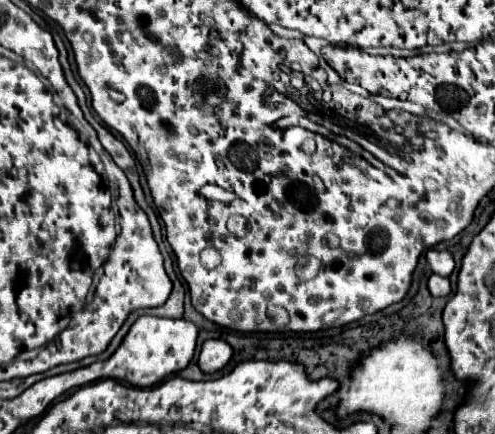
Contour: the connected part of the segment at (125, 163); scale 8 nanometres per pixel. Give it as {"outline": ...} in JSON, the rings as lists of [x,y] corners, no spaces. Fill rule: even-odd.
{"outline":[[[85,96],[79,100],[79,104],[81,104],[81,108],[83,108],[83,114],[85,114],[87,122],[95,128],[95,132],[97,132],[97,136],[99,136],[103,148],[111,154],[111,158],[115,160],[115,164],[127,174],[127,178],[129,178],[129,182],[131,182],[131,186],[133,186],[137,204],[149,214],[149,218],[157,218],[155,212],[153,212],[153,210],[147,206],[147,202],[145,202],[145,196],[143,196],[143,190],[141,190],[141,184],[139,184],[139,176],[137,176],[135,160],[133,160],[133,156],[129,154],[129,150],[125,148],[125,144],[123,144],[121,140],[117,140],[117,138],[109,132],[109,128],[91,112],[91,108],[89,108],[87,102],[85,102]]]}

